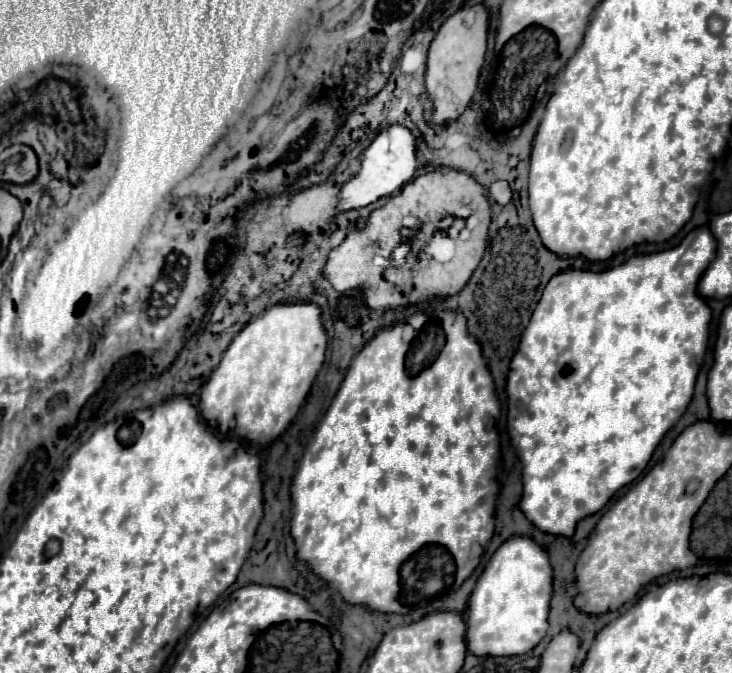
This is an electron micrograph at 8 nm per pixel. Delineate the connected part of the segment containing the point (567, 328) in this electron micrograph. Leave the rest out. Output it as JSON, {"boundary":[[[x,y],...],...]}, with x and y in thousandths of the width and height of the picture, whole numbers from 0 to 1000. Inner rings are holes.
{"boundary":[[[951,337],[945,340],[923,367],[902,373],[902,376],[885,376],[885,379],[866,379],[855,385],[850,394],[833,397],[828,403],[795,403],[795,400],[779,400],[765,403],[757,409],[757,415],[746,423],[732,462],[727,465],[727,474],[713,498],[710,516],[697,539],[697,554],[691,566],[691,584],[697,590],[697,608],[694,608],[694,643],[699,652],[699,661],[713,682],[713,712],[716,712],[716,733],[710,753],[719,762],[719,768],[740,789],[754,795],[773,795],[781,798],[787,777],[814,759],[820,759],[833,738],[852,721],[863,718],[874,703],[883,697],[896,661],[904,655],[910,640],[932,620],[937,611],[951,572],[951,557],[956,548],[956,539],[962,536],[967,504],[970,504],[970,477],[973,462],[964,453],[964,447],[954,438],[954,415],[959,412],[959,403],[967,397],[967,391],[978,379],[978,355],[970,346],[970,340]]]}

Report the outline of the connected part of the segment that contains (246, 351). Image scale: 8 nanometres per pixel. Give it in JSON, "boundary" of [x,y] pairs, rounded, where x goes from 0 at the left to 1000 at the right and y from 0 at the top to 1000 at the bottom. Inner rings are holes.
{"boundary":[[[383,447],[369,453],[358,468],[344,474],[314,510],[301,542],[290,551],[273,584],[273,617],[279,626],[290,626],[301,646],[328,649],[339,658],[363,661],[374,655],[393,629],[404,620],[415,599],[440,539],[445,530],[448,501],[440,486],[440,459],[423,447]]]}

